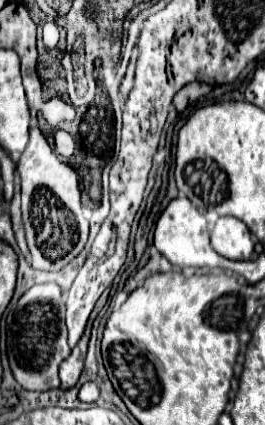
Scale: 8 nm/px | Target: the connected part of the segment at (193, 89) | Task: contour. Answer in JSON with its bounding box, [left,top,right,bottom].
[172,82,212,112]

